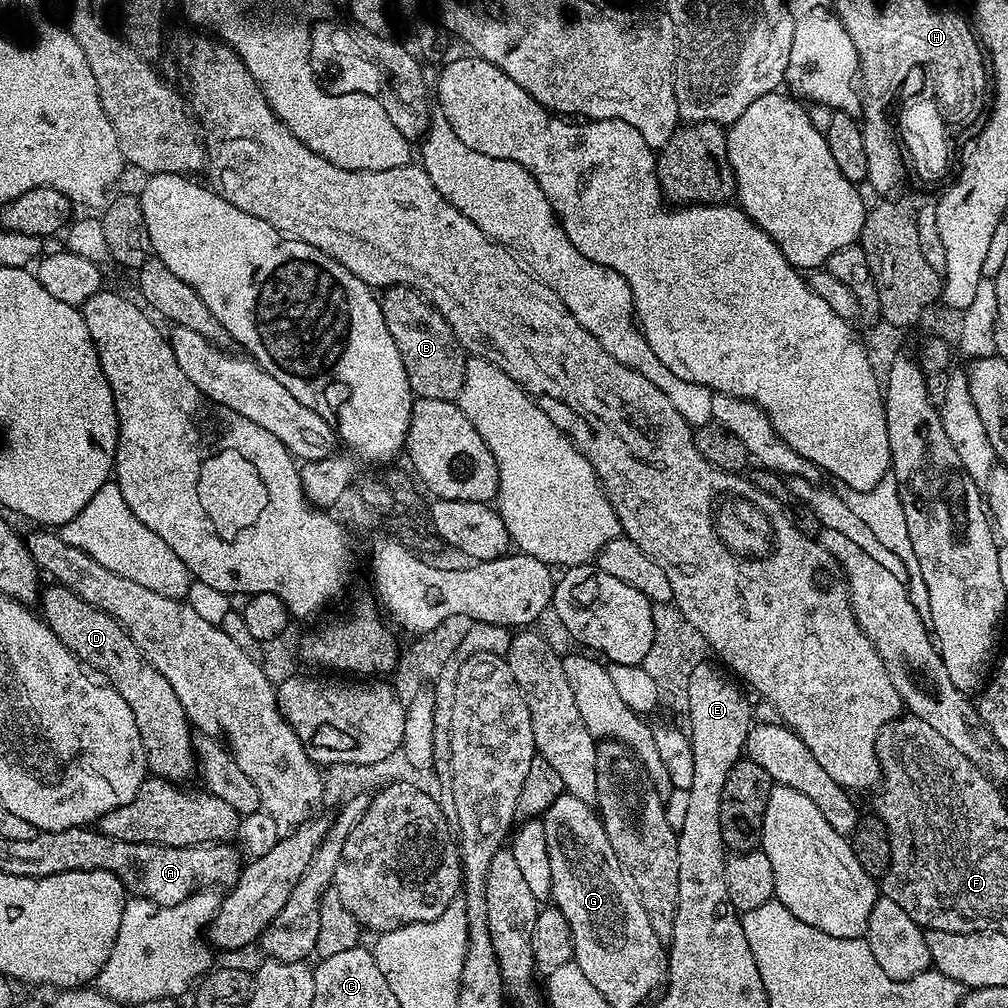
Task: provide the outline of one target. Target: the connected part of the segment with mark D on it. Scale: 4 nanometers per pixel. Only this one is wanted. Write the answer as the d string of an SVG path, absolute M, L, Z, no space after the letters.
M55 582L49 585L49 588L47 585L39 593L39 615L49 630L80 659L80 663L93 673L101 672L96 674L111 684L114 690L118 690L126 706L134 710L134 722L138 722L138 734L142 734L149 773L164 780L188 782L198 768L194 729L188 723L186 710L182 710L182 702L178 702L178 694L174 694L170 682L158 674L158 670L130 638L128 631L110 613L90 606L90 602L66 586Z

